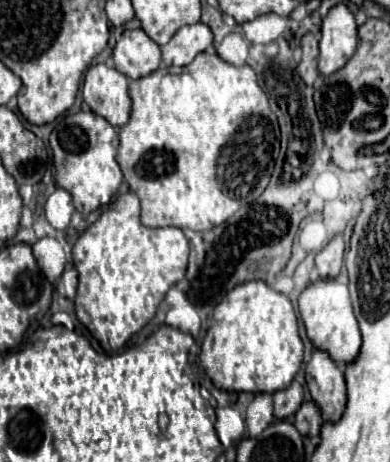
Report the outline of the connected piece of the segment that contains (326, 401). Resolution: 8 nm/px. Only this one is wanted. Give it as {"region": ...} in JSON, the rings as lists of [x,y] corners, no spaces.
{"region":[[[315,349],[305,369],[305,379],[311,397],[321,411],[321,417],[329,423],[339,421],[347,403],[343,365],[337,365],[329,359],[327,353]]]}

